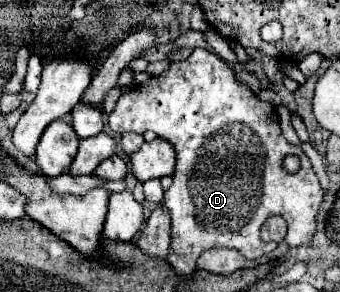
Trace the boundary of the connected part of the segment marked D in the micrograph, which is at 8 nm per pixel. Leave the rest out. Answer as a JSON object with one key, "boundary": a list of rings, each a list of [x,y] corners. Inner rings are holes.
{"boundary":[[[195,47],[187,59],[171,61],[171,67],[163,75],[151,77],[147,83],[125,93],[109,115],[109,127],[119,135],[129,131],[141,135],[145,131],[153,131],[167,139],[177,151],[173,185],[165,191],[163,199],[173,219],[173,251],[169,253],[169,265],[177,273],[191,275],[195,271],[199,251],[209,247],[233,247],[251,261],[271,253],[277,245],[263,243],[259,237],[261,225],[271,215],[281,215],[287,221],[289,229],[285,243],[289,247],[299,247],[311,241],[315,233],[315,215],[323,199],[323,189],[311,167],[311,161],[301,147],[289,145],[281,137],[277,109],[271,103],[259,101],[251,87],[237,79],[233,67],[215,53]],[[287,155],[297,155],[301,159],[301,169],[297,173],[287,173],[283,169],[283,157]]]}

